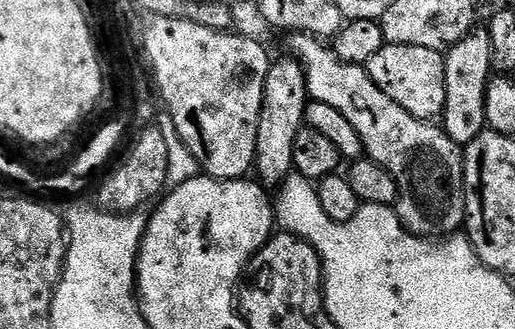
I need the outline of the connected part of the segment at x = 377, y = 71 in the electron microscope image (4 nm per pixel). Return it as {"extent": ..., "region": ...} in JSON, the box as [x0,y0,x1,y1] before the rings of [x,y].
{"extent":[365,44,445,120],"region":[[[384,44],[381,52],[365,63],[369,77],[405,112],[414,118],[435,120],[445,108],[445,58],[433,48],[417,48],[409,44]]]}

